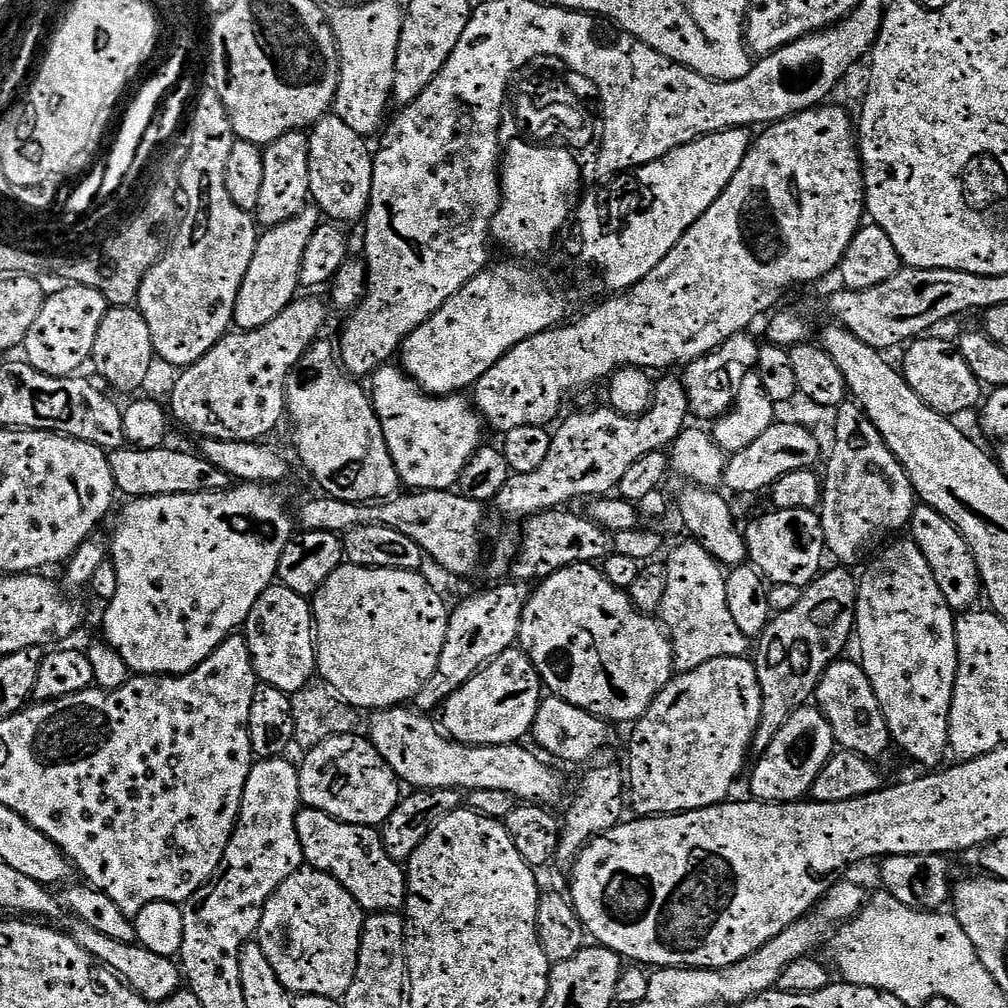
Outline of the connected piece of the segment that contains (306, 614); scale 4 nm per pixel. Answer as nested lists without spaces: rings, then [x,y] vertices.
[[[276,582],[254,602],[246,621],[252,665],[263,683],[286,693],[302,690],[317,675],[316,634],[309,597]]]

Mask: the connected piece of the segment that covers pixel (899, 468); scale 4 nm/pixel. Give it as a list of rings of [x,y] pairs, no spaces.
[[[844,401],[834,416],[835,444],[822,480],[820,521],[827,551],[831,555],[833,553],[839,559],[839,563],[851,564],[850,562],[854,561],[870,542],[902,527],[905,529],[911,523],[916,507],[916,495],[908,472],[886,446],[877,427],[870,422],[857,401]]]

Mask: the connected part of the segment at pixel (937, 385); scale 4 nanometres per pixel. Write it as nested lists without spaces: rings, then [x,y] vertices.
[[[925,334],[913,339],[903,349],[904,364],[902,371],[906,382],[922,398],[922,402],[929,404],[936,412],[949,418],[956,418],[959,412],[968,412],[979,405],[982,400],[982,385],[980,380],[966,366],[966,358],[962,358],[959,347],[948,340],[939,340],[936,334]]]

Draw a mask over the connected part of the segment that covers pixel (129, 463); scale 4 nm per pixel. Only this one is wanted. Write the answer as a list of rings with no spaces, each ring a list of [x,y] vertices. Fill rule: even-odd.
[[[125,446],[108,452],[110,470],[114,474],[117,493],[128,498],[141,496],[173,496],[187,492],[225,492],[233,487],[232,477],[227,476],[218,466],[214,466],[203,455],[179,452],[173,446],[162,448],[134,448]]]

